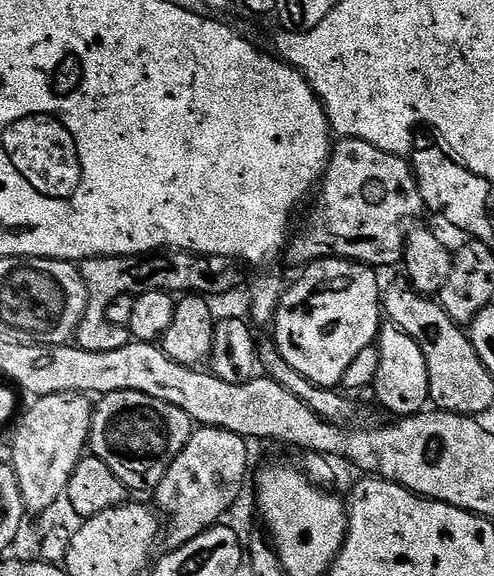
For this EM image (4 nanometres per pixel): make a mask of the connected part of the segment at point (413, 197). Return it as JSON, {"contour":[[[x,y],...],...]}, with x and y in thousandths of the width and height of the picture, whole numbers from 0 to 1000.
{"contour":[[[688,240],[676,250],[662,297],[654,302],[636,345],[638,354],[632,356],[613,396],[607,401],[603,396],[581,424],[577,450],[599,467],[611,467],[621,458],[636,457],[640,450],[676,448],[713,450],[717,457],[737,457],[753,467],[800,462],[806,465],[816,455],[820,396],[840,384],[830,380],[844,378],[860,366],[856,344],[840,313],[840,295],[830,281],[814,269],[789,269],[763,259],[763,252],[747,252],[747,245],[729,241]]]}

